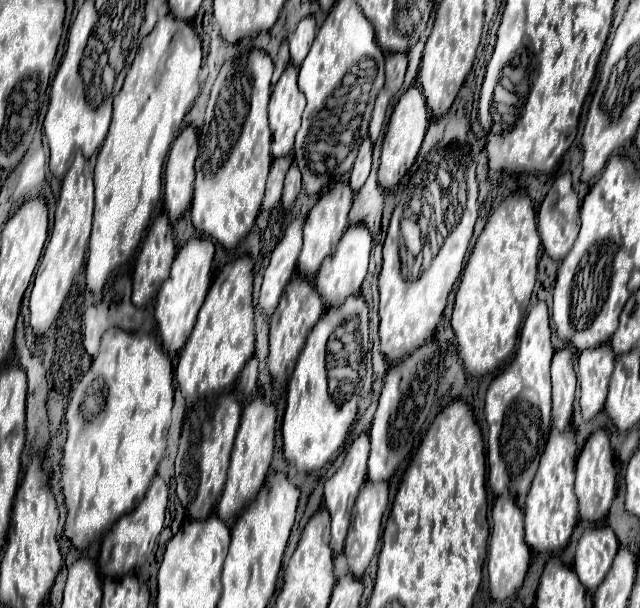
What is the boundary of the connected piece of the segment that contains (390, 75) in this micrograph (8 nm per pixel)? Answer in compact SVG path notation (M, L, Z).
M391 54L387 58L385 64L385 86L381 88L377 102L375 102L375 110L373 110L373 118L371 118L371 126L369 126L369 134L371 140L375 142L381 134L383 122L385 122L385 114L387 114L387 106L391 102L391 98L397 94L397 90L403 86L403 78L405 78L405 70L407 70L407 54Z

